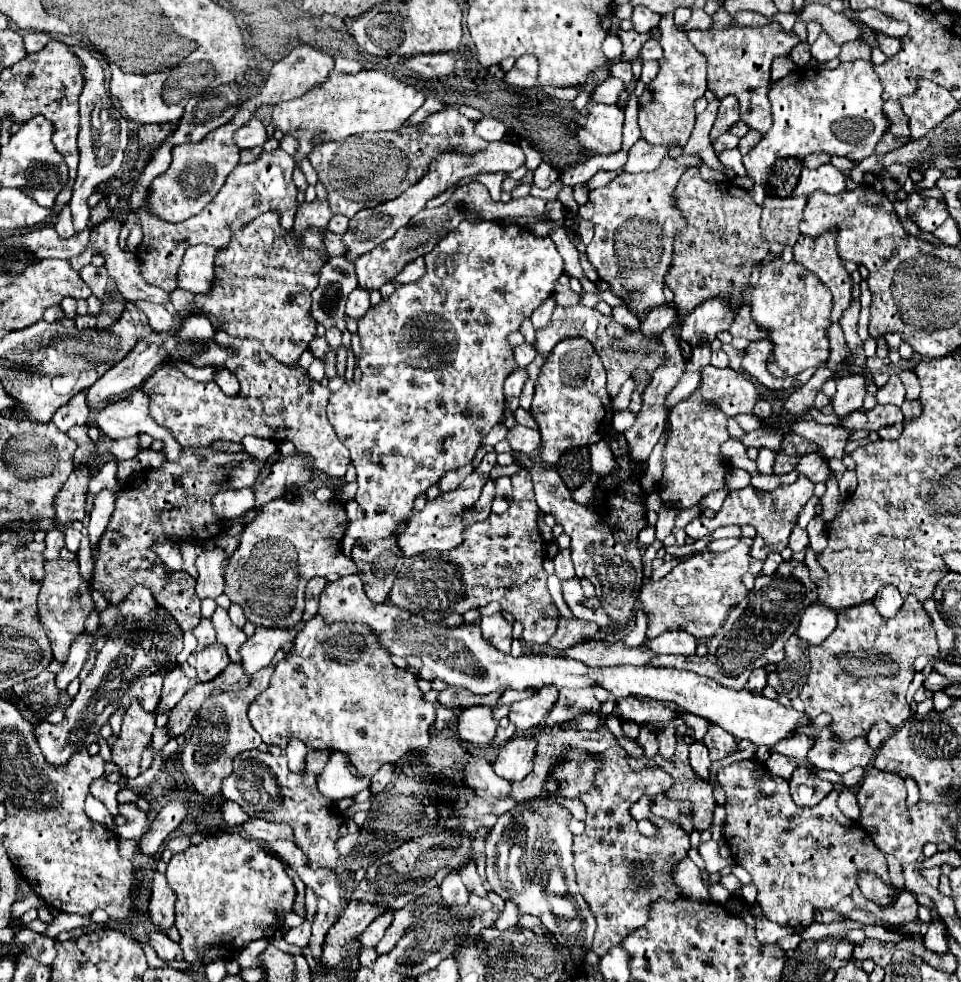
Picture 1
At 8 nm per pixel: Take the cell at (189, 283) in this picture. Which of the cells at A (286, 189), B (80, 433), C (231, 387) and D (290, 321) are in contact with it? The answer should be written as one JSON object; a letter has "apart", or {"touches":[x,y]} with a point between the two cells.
{"A":{"touches":[184,254]},"B":"apart","C":"apart","D":{"touches":[214,280]}}

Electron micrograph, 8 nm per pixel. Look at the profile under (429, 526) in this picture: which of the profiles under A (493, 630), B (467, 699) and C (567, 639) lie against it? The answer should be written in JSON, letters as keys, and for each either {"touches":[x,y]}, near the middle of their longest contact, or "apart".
{"A":"apart","B":"apart","C":"apart"}

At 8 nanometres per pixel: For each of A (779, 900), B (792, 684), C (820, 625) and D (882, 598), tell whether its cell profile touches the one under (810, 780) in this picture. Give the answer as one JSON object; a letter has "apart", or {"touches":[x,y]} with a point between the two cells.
{"A":{"touches":[806,806]},"B":"apart","C":"apart","D":"apart"}

